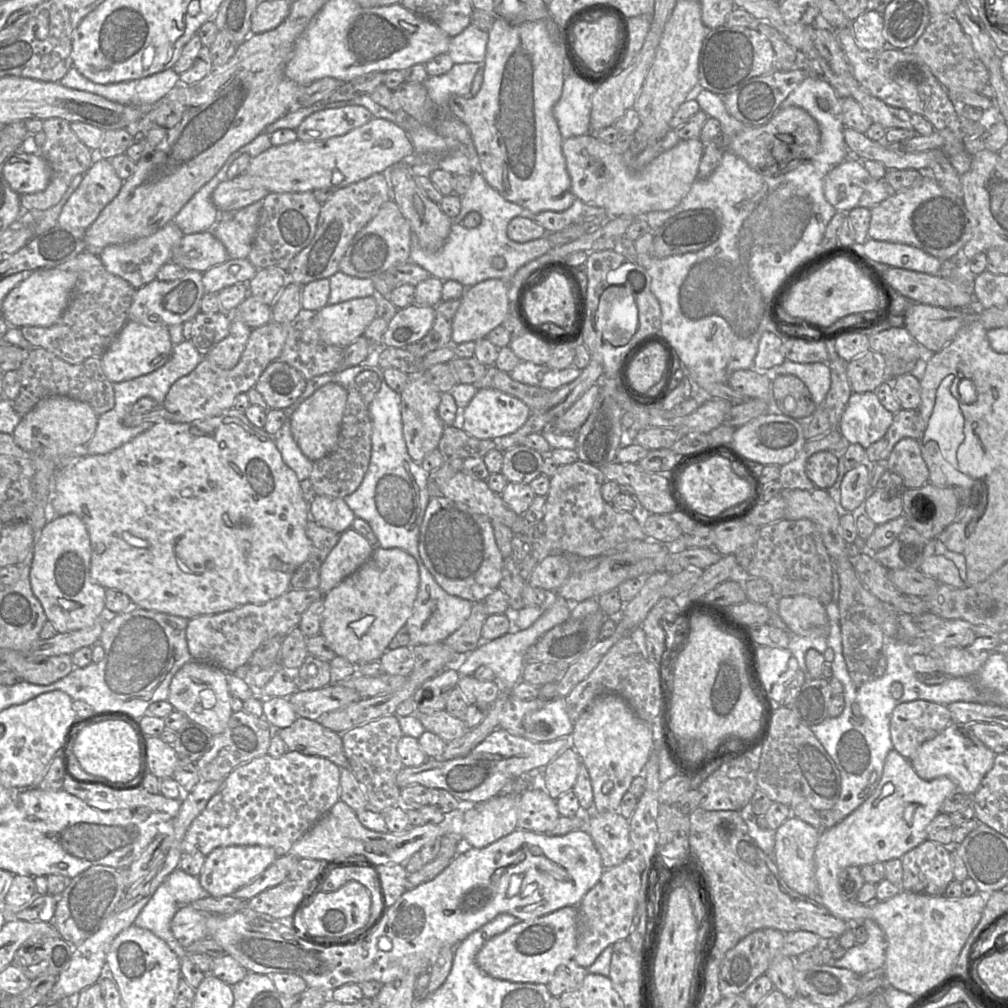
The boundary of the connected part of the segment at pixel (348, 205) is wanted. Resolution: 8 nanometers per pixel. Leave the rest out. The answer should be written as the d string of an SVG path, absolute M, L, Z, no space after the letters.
M383 172L334 190L332 196L321 205L312 241L290 261L286 270L287 282L306 285L315 280L329 279L339 271L339 264L354 236L389 200L393 200L393 190L389 188Z

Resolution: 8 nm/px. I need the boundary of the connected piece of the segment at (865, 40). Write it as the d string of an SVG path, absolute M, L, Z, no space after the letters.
M865 11L852 21L849 27L859 48L876 51L887 46L883 36L883 16L877 11Z

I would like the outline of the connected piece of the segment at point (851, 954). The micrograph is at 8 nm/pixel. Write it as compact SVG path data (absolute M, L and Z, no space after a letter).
M866 919L862 923L867 932L867 940L848 949L839 959L832 959L828 966L845 968L856 975L883 967L886 952L886 939L883 930L873 920Z

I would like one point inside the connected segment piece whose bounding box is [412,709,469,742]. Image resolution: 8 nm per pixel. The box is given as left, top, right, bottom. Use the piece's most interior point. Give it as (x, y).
(449, 728)

